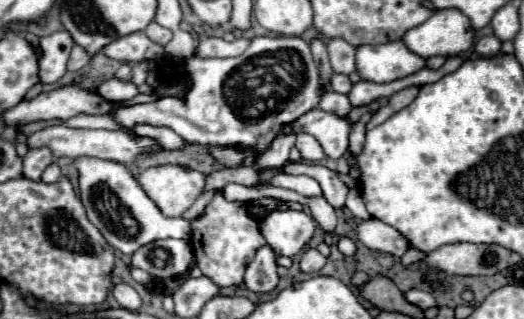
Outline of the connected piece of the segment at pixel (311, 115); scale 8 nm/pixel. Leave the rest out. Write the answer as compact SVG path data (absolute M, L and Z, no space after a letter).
M311 109L309 113L303 113L297 121L293 121L293 125L283 125L279 135L309 133L319 141L327 157L339 159L347 153L347 143L353 127L355 123L351 123L349 117L339 117L337 113Z

